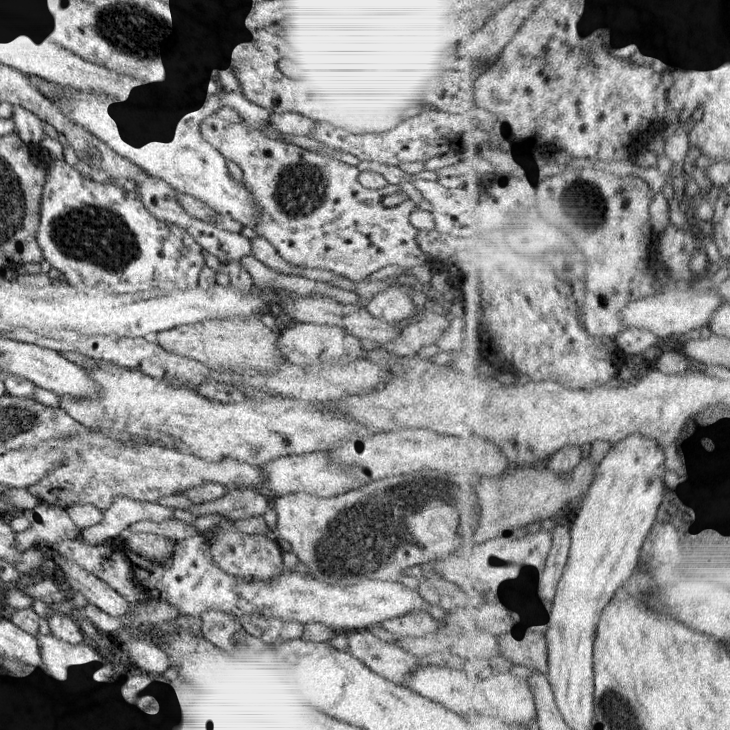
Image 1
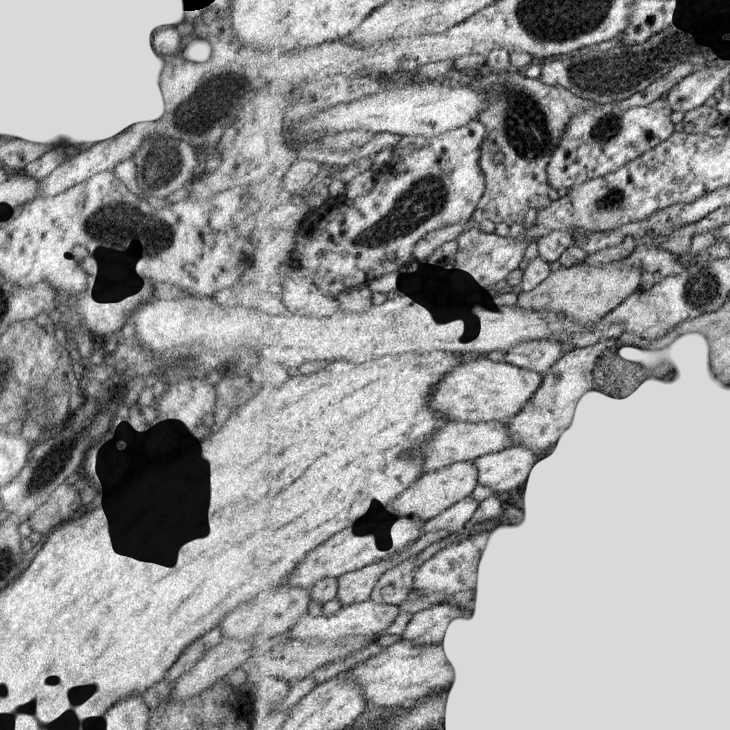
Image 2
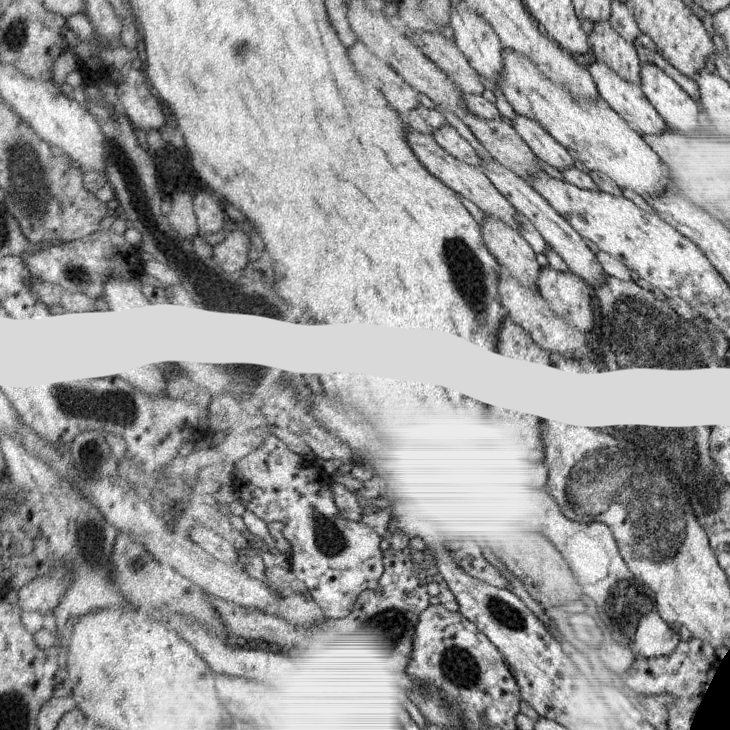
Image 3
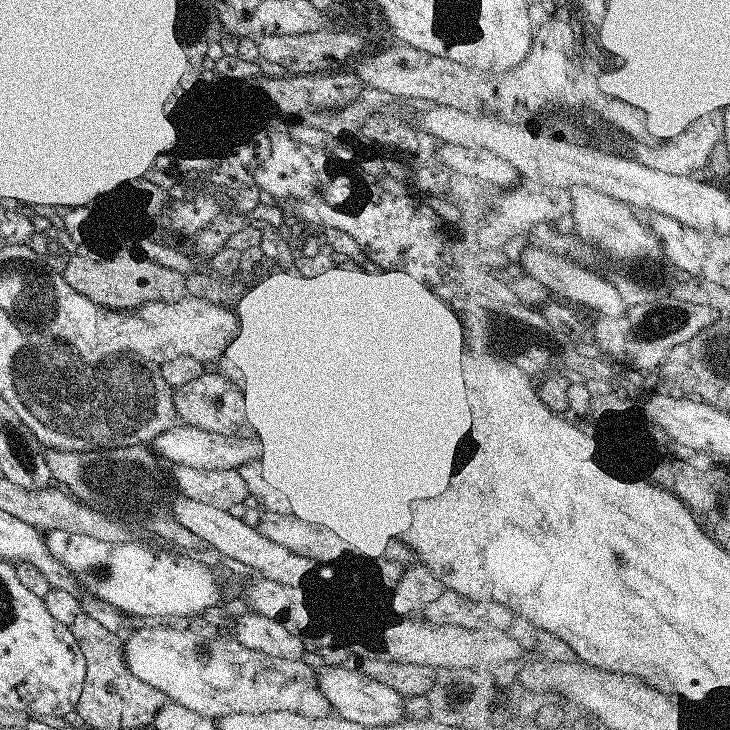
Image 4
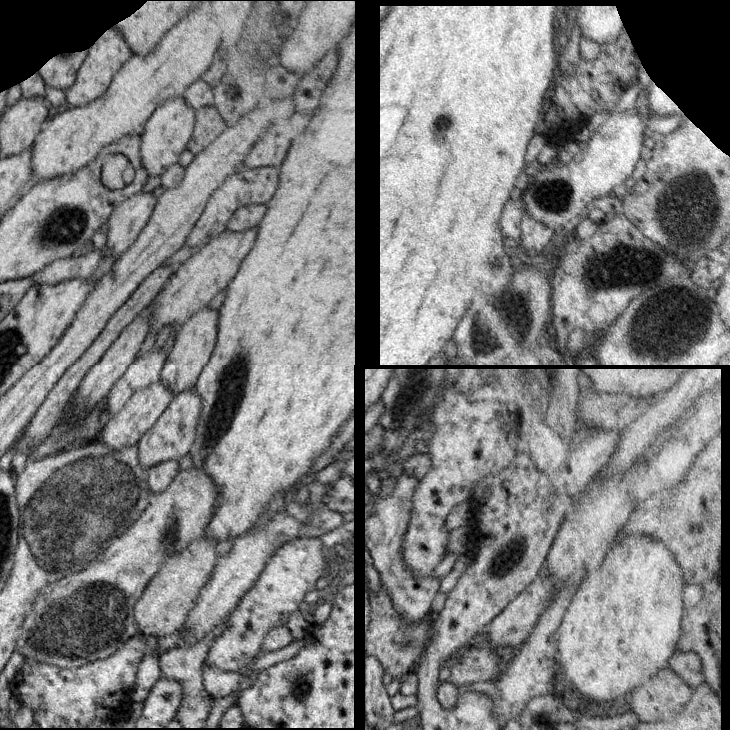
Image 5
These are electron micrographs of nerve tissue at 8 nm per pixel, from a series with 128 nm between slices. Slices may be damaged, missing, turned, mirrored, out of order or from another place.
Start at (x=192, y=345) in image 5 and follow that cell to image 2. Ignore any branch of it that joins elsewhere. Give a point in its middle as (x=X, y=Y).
(x=433, y=492)

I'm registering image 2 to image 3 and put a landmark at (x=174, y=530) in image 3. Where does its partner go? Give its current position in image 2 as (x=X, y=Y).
(x=263, y=153)

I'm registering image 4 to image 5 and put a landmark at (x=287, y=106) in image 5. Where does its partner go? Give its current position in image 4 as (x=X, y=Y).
(x=497, y=640)

